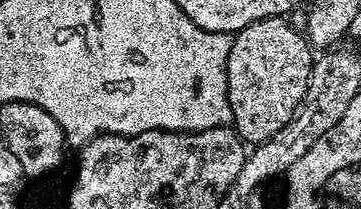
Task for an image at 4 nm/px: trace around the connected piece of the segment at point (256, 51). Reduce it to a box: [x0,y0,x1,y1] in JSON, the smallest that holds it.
[227,16,315,141]

